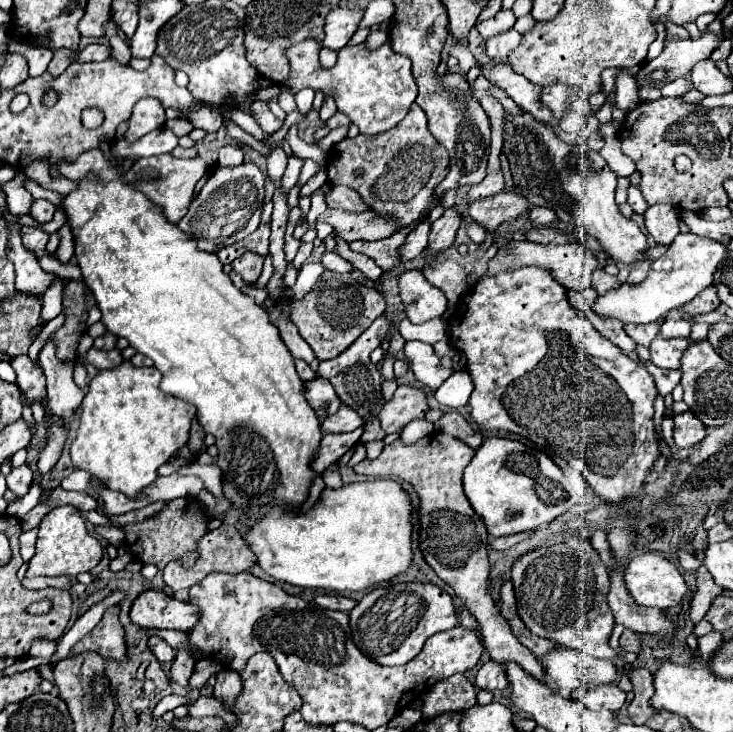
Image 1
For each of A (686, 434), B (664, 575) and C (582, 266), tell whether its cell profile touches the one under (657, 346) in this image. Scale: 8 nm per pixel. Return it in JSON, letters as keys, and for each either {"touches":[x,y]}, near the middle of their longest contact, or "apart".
{"A":"apart","B":"apart","C":"apart"}

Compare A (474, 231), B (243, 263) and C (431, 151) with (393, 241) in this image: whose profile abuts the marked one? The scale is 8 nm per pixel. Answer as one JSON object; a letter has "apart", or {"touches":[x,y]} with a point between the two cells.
{"A":"apart","B":"apart","C":{"touches":[409,225]}}

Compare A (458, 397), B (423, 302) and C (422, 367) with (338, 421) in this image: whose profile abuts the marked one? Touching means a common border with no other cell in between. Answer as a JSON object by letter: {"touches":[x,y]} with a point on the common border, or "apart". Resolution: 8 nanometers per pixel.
{"A":"apart","B":"apart","C":"apart"}

